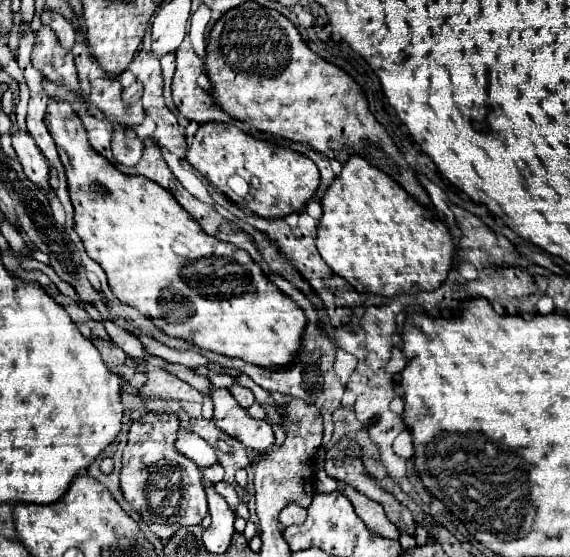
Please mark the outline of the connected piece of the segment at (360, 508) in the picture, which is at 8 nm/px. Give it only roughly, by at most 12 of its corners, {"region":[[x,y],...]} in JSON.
{"region":[[340,484],[356,514],[372,532],[398,540],[398,528],[378,502]]}

